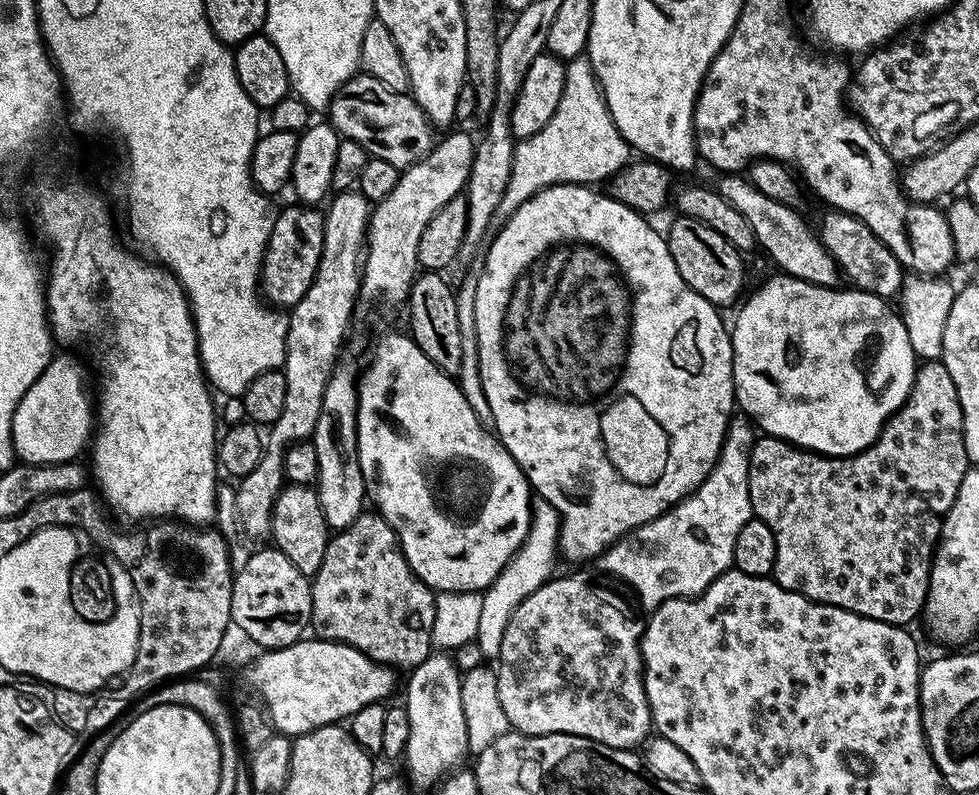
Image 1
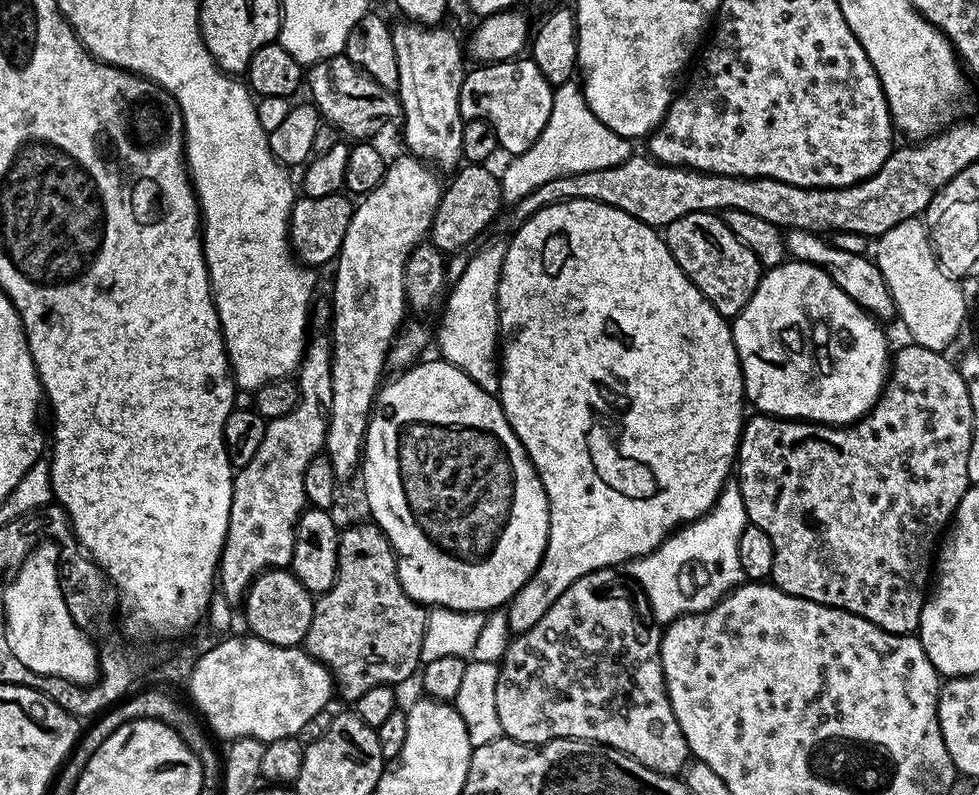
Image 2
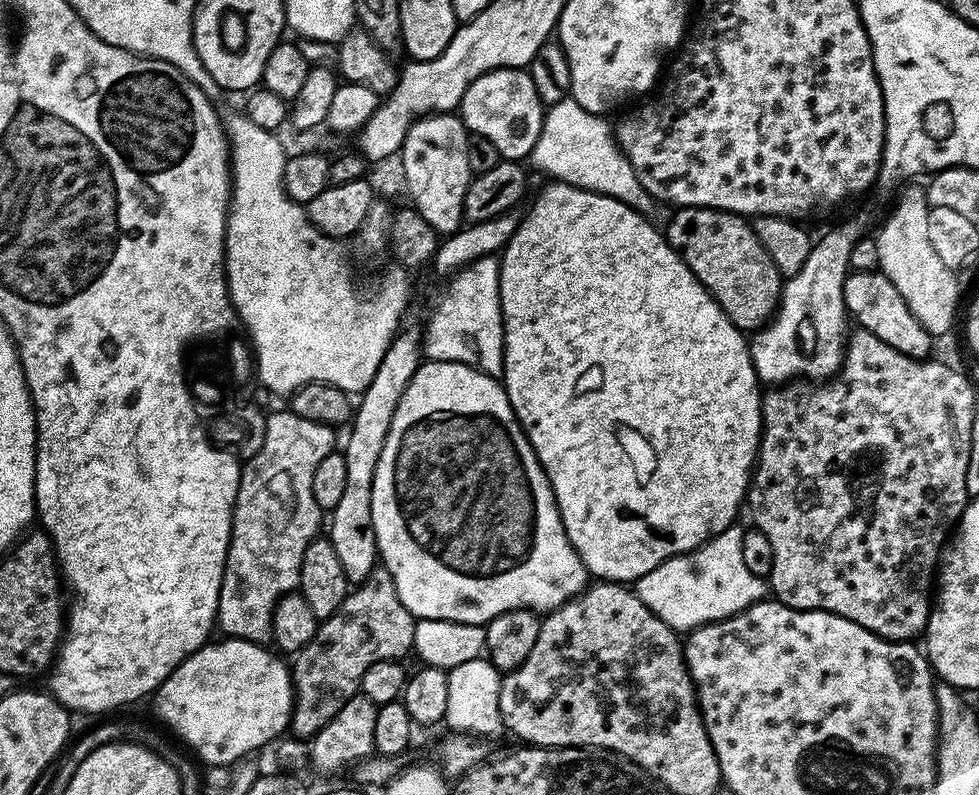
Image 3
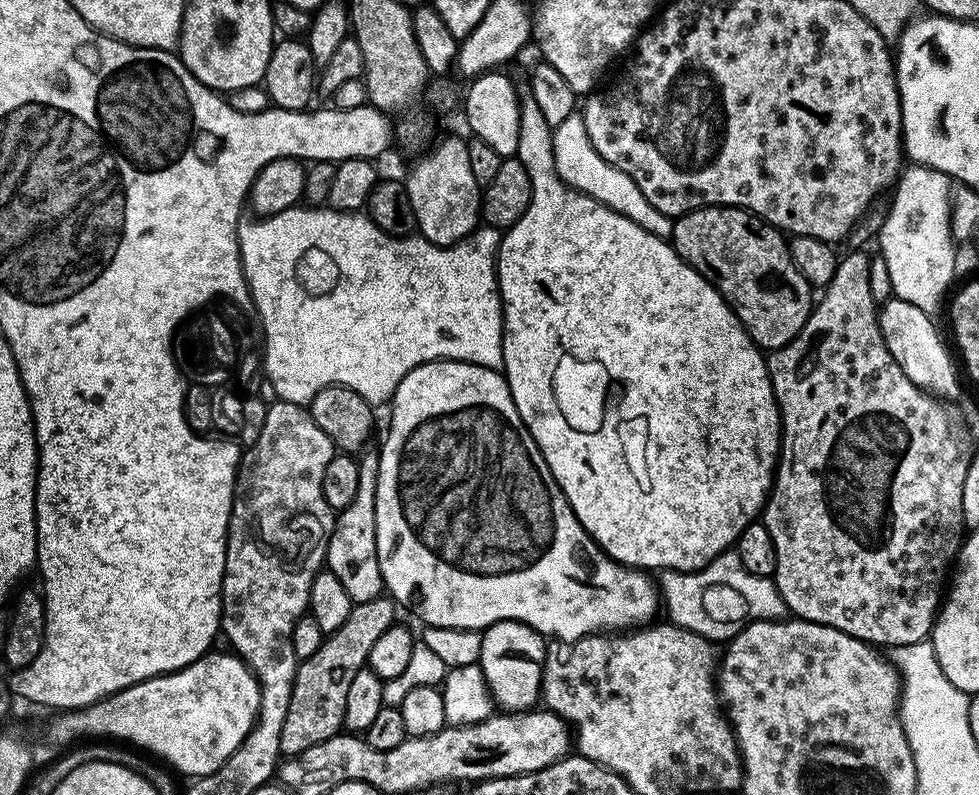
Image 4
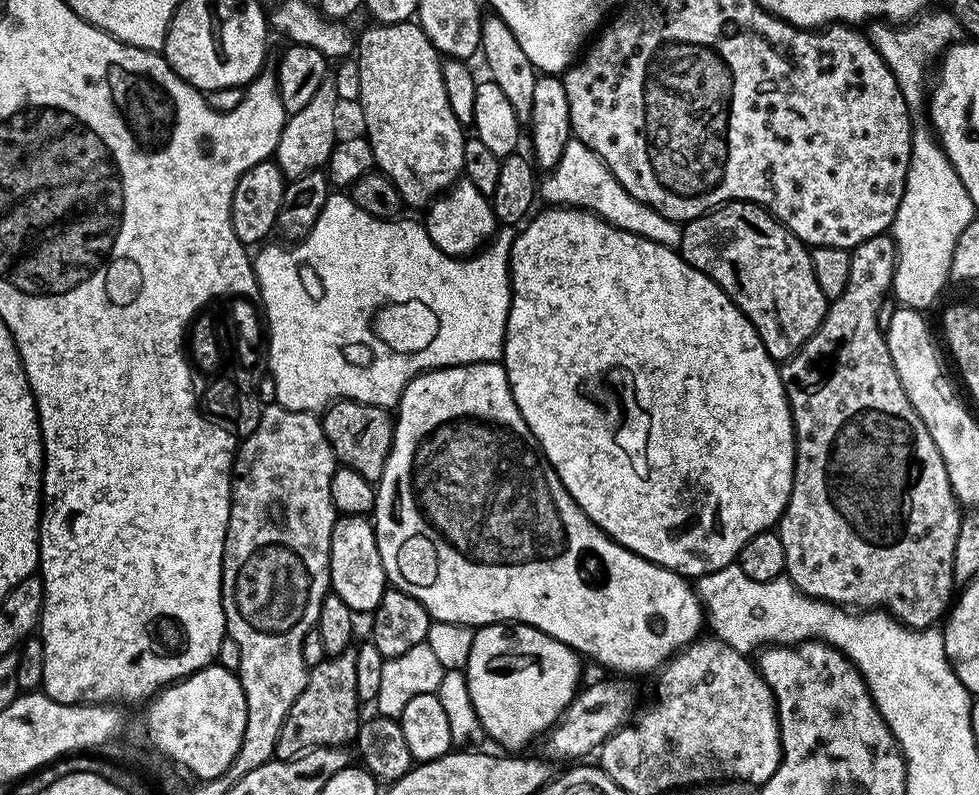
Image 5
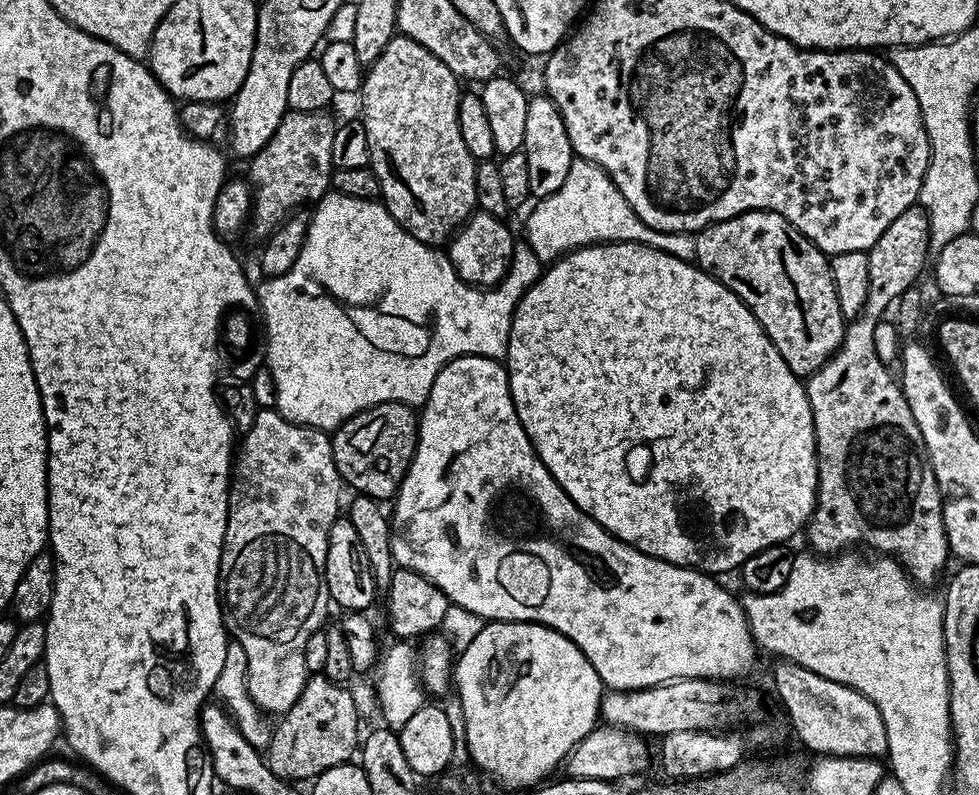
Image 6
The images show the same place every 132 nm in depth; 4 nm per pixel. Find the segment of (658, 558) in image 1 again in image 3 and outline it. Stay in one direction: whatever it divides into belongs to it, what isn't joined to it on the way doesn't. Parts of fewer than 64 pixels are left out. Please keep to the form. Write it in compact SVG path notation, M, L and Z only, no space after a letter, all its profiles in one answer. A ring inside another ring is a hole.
M739 523L731 524L694 551L662 561L650 574L635 581L634 591L640 601L671 628L691 630L736 616L765 599L765 577L750 574L750 569L742 562L740 543L745 529L740 527Z

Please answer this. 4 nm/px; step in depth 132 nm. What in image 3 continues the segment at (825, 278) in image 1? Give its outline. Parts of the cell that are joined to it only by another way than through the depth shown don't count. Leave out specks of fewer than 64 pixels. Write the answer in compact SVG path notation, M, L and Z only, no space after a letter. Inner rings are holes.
M849 271L844 283L844 306L859 327L870 330L870 334L894 346L894 350L917 358L927 357L931 353L928 351L934 344L933 336L924 329L922 322L918 322L918 318L914 318L914 314L910 314L910 306L906 306L906 298L898 294L894 282L890 282L890 278L886 278L883 272Z

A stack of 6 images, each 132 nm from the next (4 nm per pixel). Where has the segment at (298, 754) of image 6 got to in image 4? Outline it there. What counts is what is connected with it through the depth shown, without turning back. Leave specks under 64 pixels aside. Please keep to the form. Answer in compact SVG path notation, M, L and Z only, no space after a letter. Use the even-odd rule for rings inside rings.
M384 594L375 596L370 602L353 604L350 618L346 618L346 622L338 626L338 630L327 633L322 646L318 646L318 650L314 650L310 658L297 663L294 690L290 694L290 710L286 710L286 723L282 726L280 751L285 757L297 756L302 754L302 750L310 750L310 746L318 746L318 742L326 742L326 738L341 735L346 714L346 693L350 691L350 681L353 680L354 674L358 674L358 670L367 665L374 642L378 642L378 638L382 638L382 634L386 634L386 630L390 630L390 626L397 623L396 612L398 613L397 605Z

